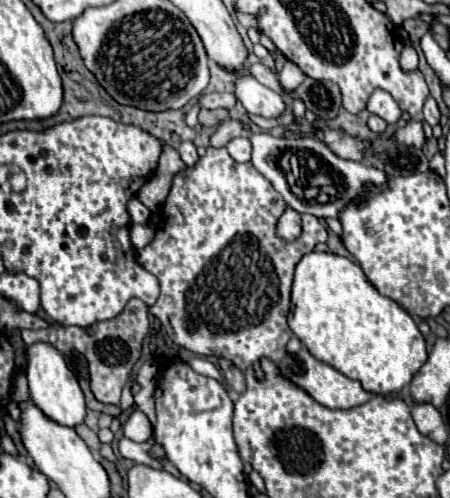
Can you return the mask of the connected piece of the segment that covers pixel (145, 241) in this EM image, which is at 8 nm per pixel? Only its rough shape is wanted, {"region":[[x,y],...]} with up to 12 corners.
{"region":[[131,225],[135,249],[147,247],[155,237],[149,225]]}

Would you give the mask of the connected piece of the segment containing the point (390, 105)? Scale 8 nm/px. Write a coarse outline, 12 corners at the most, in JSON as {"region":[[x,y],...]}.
{"region":[[377,89],[367,101],[367,111],[395,123],[401,117],[393,97]]}

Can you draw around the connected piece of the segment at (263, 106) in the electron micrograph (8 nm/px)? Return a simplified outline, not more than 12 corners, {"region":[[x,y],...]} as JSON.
{"region":[[237,75],[235,97],[249,113],[277,117],[279,93]]}

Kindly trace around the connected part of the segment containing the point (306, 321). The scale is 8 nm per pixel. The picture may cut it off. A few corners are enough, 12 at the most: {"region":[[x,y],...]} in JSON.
{"region":[[353,261],[295,267],[291,331],[375,395],[427,361],[411,315]]}

